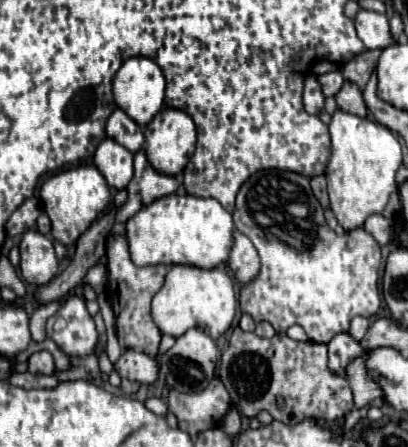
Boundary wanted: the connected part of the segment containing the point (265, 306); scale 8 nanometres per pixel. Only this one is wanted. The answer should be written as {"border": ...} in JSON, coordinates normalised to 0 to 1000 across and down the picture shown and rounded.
{"border":[[[642,380],[593,412],[578,438],[574,506],[613,532],[637,573],[637,609],[623,626],[603,631],[588,649],[588,689],[613,702],[623,720],[662,720],[676,743],[701,743],[730,725],[750,738],[755,761],[804,770],[824,747],[858,734],[868,707],[907,711],[931,689],[926,662],[926,600],[931,600],[931,546],[892,510],[824,523],[794,492],[794,474],[775,438],[765,434],[760,403],[730,385],[706,380]]]}

